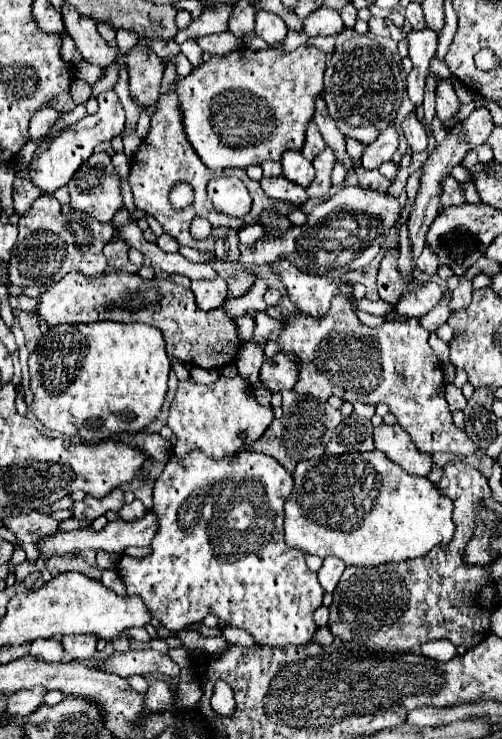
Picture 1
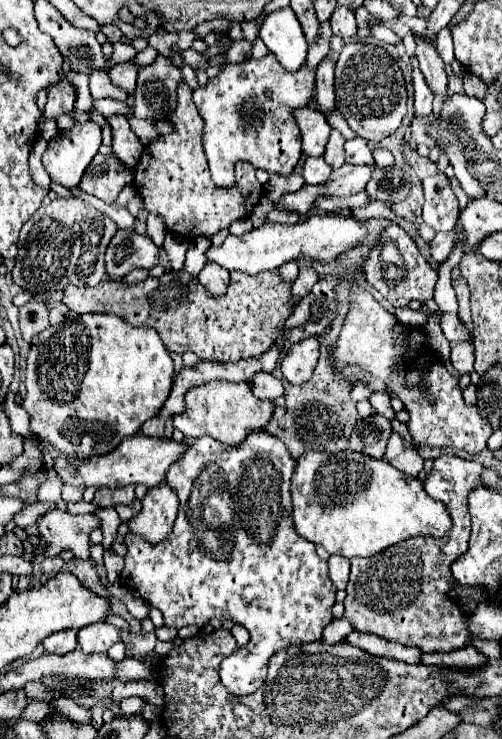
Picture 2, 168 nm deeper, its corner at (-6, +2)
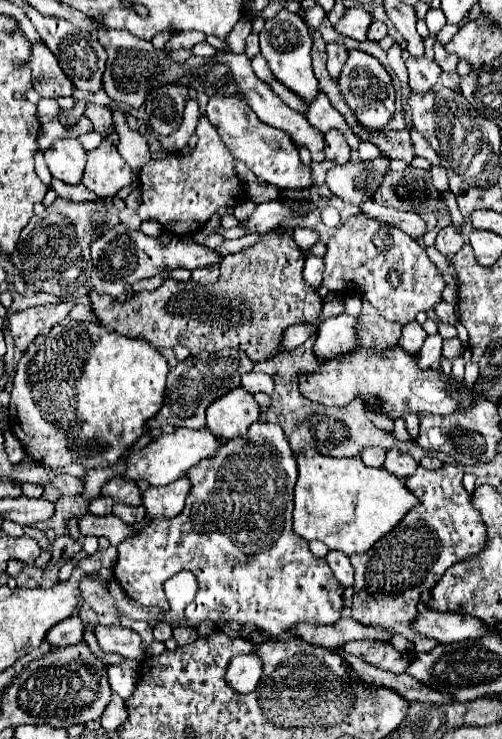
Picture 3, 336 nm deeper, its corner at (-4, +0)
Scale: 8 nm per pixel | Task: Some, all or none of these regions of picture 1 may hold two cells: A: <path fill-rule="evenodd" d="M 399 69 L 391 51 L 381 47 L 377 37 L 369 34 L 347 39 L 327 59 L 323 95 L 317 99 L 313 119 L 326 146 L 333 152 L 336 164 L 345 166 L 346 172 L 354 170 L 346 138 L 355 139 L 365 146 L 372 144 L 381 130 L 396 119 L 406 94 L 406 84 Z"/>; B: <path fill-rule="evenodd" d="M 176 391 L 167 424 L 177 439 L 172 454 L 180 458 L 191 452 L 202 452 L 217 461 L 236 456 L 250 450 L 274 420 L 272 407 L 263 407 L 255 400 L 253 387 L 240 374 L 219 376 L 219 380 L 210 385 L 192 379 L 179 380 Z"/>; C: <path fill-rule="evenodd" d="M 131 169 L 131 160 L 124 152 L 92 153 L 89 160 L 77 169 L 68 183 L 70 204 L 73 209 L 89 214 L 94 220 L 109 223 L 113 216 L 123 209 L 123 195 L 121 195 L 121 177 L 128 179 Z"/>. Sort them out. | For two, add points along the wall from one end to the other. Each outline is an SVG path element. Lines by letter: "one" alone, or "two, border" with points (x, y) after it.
A: two, border (322, 98), (327, 114), (338, 130), (346, 137)
B: one
C: two, border (111, 153), (111, 164), (120, 178)

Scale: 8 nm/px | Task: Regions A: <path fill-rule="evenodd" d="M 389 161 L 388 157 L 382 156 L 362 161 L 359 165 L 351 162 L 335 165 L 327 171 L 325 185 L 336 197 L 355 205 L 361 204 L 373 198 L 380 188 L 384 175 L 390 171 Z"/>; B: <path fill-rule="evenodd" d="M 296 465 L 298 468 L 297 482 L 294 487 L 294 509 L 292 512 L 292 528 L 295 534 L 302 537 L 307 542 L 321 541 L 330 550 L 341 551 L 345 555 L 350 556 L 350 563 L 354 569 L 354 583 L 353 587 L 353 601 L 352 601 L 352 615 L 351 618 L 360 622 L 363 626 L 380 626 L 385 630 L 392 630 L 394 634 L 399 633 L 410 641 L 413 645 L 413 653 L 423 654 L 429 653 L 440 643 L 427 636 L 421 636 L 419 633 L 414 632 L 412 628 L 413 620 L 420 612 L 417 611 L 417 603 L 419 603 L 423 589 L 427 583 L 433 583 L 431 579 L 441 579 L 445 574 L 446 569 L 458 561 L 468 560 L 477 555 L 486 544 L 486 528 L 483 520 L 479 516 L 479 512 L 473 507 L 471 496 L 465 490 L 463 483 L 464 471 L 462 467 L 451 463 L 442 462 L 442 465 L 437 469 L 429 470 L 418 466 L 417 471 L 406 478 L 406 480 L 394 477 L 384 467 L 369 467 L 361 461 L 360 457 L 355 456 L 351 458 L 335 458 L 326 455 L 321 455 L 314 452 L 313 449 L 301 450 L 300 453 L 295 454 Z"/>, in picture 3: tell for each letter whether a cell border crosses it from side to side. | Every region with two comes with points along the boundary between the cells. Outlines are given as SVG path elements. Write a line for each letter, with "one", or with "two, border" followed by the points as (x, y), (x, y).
A: one
B: two, border (404, 480), (405, 486), (417, 498), (418, 503), (367, 550), (350, 556)

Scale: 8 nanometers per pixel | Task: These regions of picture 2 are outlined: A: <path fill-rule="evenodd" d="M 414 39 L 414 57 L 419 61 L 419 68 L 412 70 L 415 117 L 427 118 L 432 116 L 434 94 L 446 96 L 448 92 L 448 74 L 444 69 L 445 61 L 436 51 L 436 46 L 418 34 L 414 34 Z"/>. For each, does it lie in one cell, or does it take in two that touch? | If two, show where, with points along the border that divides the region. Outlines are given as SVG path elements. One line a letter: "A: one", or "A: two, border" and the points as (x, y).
A: two, border (419, 68), (426, 85), (434, 93)

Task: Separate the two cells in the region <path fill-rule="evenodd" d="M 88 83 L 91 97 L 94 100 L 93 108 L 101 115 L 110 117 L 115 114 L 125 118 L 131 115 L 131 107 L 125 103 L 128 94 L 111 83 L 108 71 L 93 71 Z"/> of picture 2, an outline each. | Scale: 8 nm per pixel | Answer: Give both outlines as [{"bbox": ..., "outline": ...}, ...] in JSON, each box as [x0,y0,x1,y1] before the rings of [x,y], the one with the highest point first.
[{"bbox":[88,71,128,102],"outline":[[[93,71],[88,83],[93,100],[110,98],[125,102],[128,99],[126,91],[111,83],[108,71]]]},{"bbox":[93,98,132,118],"outline":[[[110,98],[94,100],[93,108],[104,117],[110,117],[115,114],[127,118],[132,113],[131,107],[127,103]]]}]

